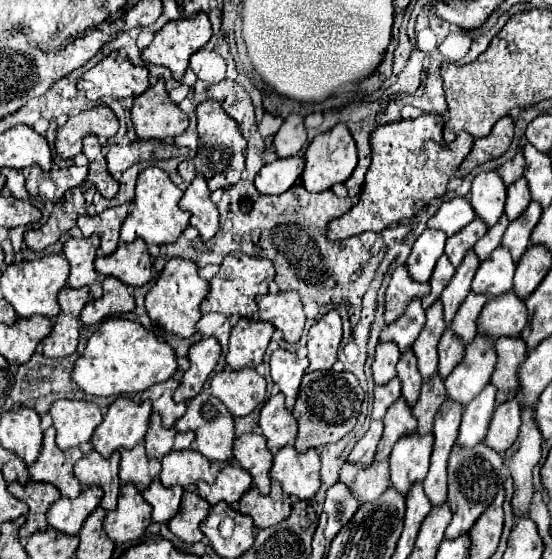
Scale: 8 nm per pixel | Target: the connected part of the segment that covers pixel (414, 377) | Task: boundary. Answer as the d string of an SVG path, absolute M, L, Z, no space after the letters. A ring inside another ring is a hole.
M406 350L400 356L396 370L398 370L398 378L402 382L402 396L406 398L406 404L412 408L420 396L420 386L422 386L422 376L416 368L416 356L412 350Z

